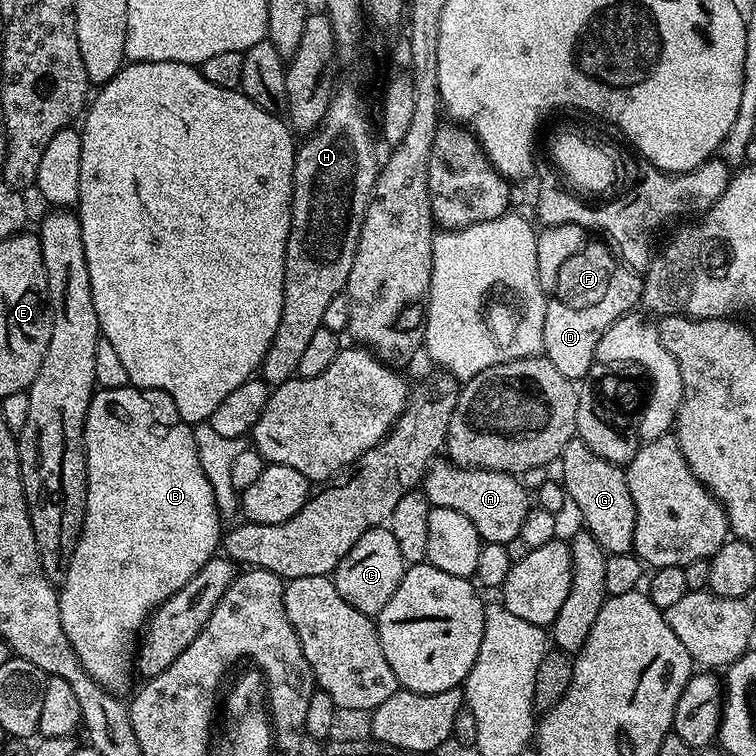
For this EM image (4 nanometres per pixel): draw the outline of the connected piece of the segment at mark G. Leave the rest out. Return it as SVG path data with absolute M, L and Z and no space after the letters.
M579 438L566 442L560 452L558 467L571 507L580 511L580 516L584 519L583 527L600 543L605 553L632 552L636 511L634 498L630 498L625 469L621 465L606 462L606 458L598 458L598 454L594 454L594 450L590 450L590 446L586 446L586 442Z

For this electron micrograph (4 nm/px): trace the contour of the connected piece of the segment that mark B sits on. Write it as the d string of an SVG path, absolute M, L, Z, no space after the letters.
M135 386L100 388L92 394L92 401L88 404L84 419L84 464L88 468L84 525L80 531L78 546L70 558L70 570L58 588L62 630L66 630L66 638L74 654L78 654L78 662L82 662L88 673L113 694L123 693L123 688L128 684L128 671L131 673L134 668L134 649L138 644L138 633L148 623L149 616L156 611L159 604L166 602L166 598L178 594L178 590L182 590L182 586L186 586L186 582L190 582L190 578L194 578L194 574L198 574L198 570L202 570L202 566L206 566L206 562L217 555L222 544L222 521L218 506L214 502L214 490L210 490L210 481L202 471L202 462L198 462L198 446L194 446L192 428L183 422L163 424L156 417L151 402L144 396L147 395Z

